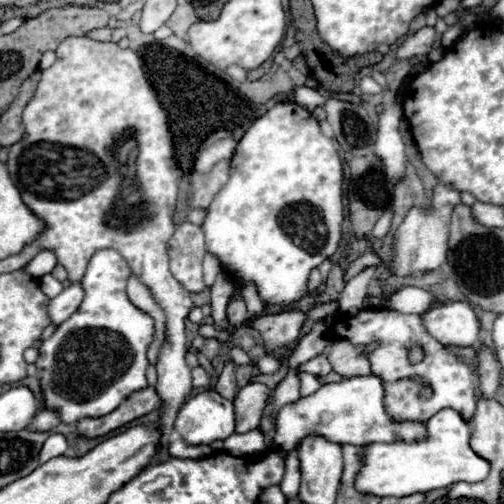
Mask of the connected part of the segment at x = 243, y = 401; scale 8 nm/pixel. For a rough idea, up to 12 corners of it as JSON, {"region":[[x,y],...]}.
{"region":[[249,382],[235,396],[237,430],[261,424],[271,388]]}

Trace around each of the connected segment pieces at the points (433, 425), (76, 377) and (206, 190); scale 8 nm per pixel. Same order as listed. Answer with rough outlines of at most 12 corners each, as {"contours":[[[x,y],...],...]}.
{"contours":[[[445,408],[423,442],[365,446],[357,490],[409,496],[481,482],[489,462]],[[95,252],[85,300],[43,340],[45,404],[73,424],[147,386],[153,318]],[[229,160],[191,176],[189,204],[207,208],[229,180]]]}

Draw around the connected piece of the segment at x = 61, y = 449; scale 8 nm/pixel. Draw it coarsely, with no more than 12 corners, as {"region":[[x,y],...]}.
{"region":[[51,434],[41,448],[39,460],[65,454],[69,444],[63,434]]}

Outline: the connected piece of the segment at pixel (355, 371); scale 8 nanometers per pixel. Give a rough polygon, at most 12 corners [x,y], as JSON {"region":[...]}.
{"region":[[333,340],[325,348],[333,370],[341,376],[371,372],[371,344]]}

